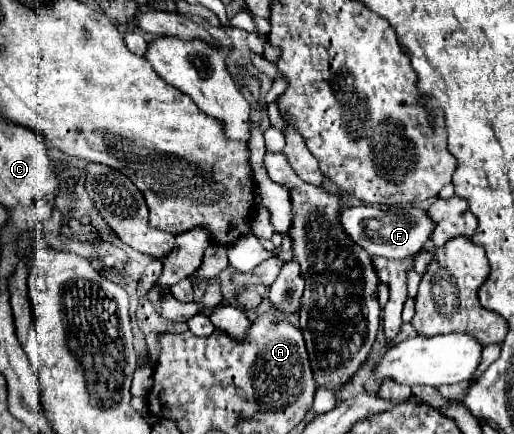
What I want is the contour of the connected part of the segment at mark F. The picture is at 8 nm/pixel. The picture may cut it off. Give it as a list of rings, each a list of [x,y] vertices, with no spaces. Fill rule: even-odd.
[[[358,205],[358,207],[346,207],[340,211],[340,223],[344,231],[370,255],[386,257],[386,259],[406,259],[416,255],[426,241],[430,239],[430,233],[434,233],[434,221],[430,221],[430,215],[416,207],[372,207],[372,205]]]

